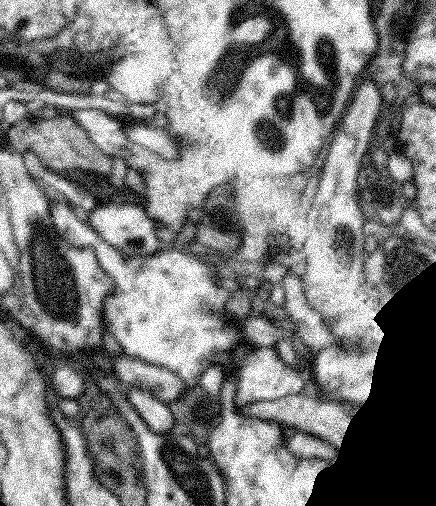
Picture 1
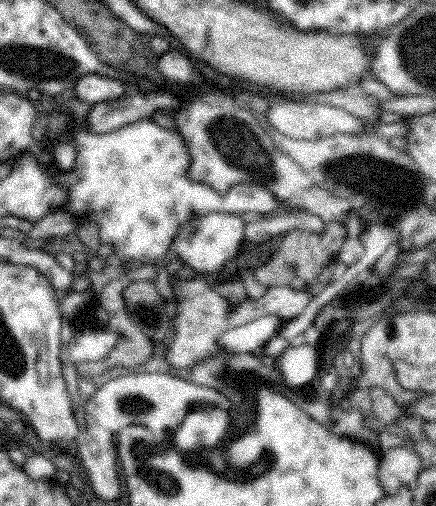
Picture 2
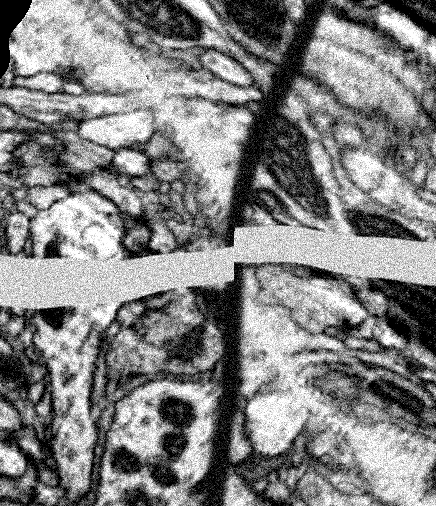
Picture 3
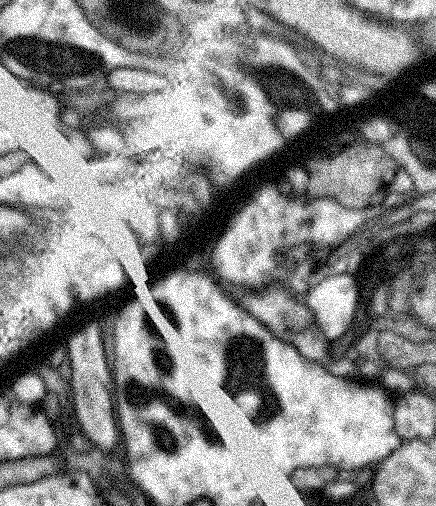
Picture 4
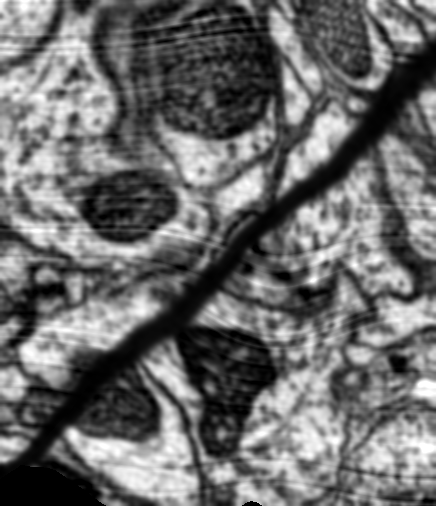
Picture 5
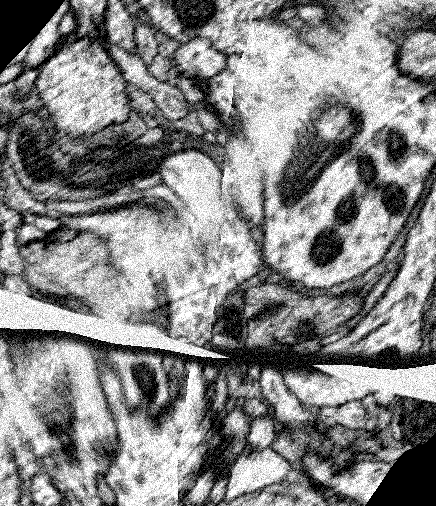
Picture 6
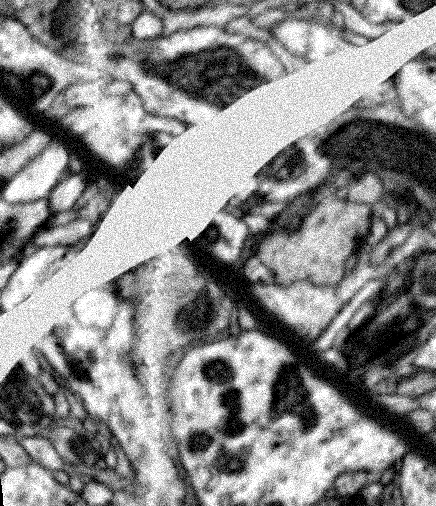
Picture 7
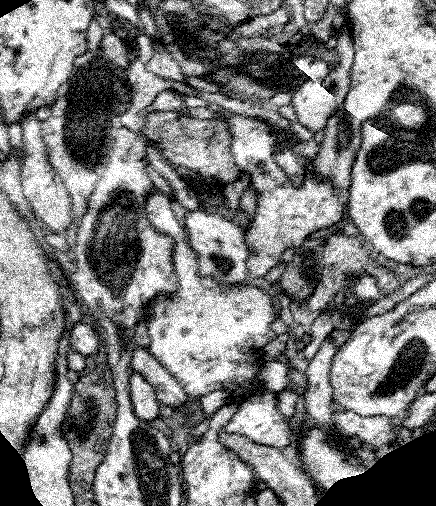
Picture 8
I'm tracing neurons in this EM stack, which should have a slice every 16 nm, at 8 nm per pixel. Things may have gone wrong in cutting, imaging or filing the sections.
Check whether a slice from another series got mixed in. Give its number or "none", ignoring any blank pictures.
5

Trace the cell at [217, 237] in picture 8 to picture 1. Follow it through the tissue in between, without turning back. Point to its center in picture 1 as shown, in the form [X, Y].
[129, 228]

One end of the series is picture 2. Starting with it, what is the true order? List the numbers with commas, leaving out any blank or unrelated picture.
2, 1, 8, 4, 6, 3, 7

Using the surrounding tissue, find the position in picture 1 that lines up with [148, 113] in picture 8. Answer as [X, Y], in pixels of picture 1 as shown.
[6, 129]

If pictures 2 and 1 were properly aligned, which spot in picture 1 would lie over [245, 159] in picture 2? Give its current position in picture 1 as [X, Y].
[54, 262]

